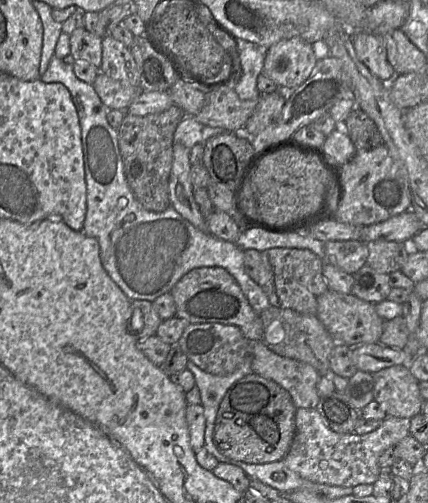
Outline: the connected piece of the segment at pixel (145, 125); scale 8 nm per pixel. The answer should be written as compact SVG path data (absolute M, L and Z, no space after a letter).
M172 105L163 112L144 116L126 112L117 129L127 183L134 197L148 211L162 212L170 205L169 177L173 163L173 137L184 116L183 109L177 105Z

